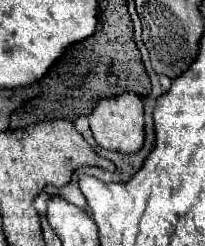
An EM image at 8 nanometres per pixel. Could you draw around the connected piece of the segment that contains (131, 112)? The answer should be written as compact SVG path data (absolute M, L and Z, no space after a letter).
M125 92L115 98L103 98L97 102L95 110L89 114L89 124L97 144L105 150L115 150L121 154L133 154L141 150L145 142L145 118L143 102L135 92Z

